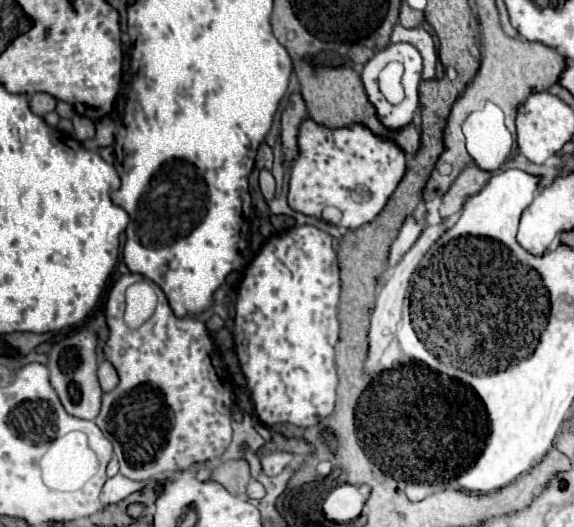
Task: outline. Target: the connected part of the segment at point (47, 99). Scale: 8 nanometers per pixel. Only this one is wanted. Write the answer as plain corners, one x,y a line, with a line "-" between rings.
39,92
39,94
33,94
33,96
31,96
29,106
31,106
31,110
33,110
37,116
45,116
47,112
53,112
53,110
55,110
57,100
55,100
51,94

